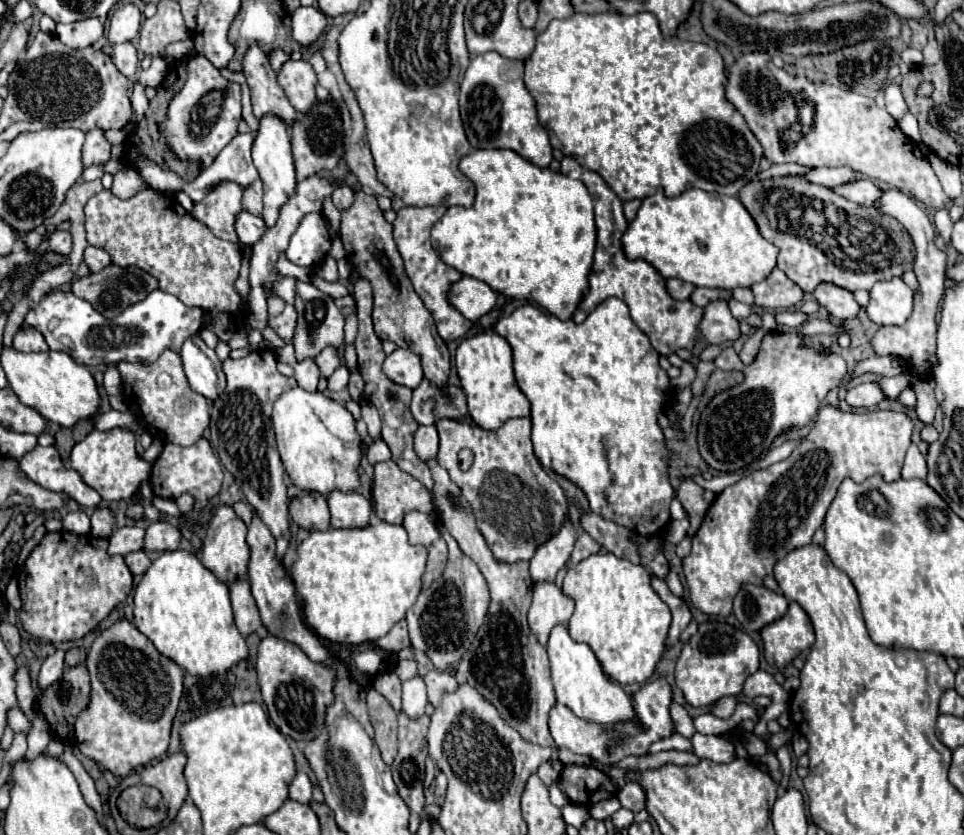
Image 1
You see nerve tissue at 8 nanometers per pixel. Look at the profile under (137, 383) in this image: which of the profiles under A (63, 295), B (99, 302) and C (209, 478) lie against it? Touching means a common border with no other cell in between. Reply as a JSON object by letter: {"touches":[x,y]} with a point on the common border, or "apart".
{"A":{"touches":[146,364]},"B":"apart","C":{"touches":[185,445]}}

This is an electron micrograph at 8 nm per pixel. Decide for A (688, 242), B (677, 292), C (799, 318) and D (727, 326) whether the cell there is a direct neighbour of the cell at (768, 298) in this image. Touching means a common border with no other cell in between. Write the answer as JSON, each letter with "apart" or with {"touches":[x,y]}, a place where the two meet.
{"A":{"touches":[763,278]},"B":"apart","C":{"touches":[786,309]},"D":"apart"}

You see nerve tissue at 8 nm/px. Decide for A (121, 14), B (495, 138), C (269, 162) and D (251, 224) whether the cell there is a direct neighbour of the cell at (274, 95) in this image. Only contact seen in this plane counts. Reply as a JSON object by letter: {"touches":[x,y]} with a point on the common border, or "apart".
{"A":"apart","B":"apart","C":{"touches":[277,115]},"D":"apart"}

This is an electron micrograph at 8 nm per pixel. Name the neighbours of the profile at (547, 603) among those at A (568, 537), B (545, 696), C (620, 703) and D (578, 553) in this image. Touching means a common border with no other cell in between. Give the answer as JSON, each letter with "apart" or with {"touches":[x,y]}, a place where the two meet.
{"A":{"touches":[544,581]},"B":{"touches":[528,623]},"C":{"touches":[551,630]},"D":"apart"}

